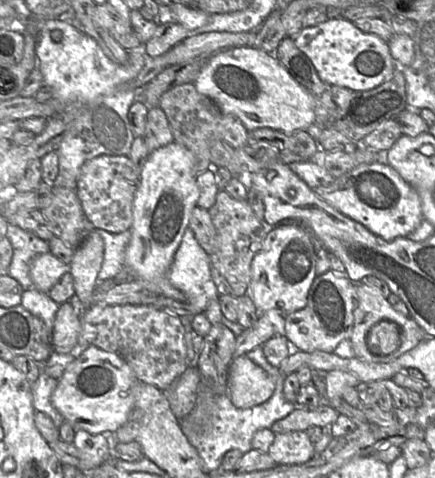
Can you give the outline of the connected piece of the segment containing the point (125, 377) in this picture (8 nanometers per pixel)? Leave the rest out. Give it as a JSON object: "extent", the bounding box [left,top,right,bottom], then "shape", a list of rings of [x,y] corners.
{"extent":[52,345,137,436],"shape":[[[90,345],[78,349],[77,357],[68,365],[58,385],[52,393],[52,403],[65,421],[76,430],[85,430],[91,434],[107,434],[112,436],[129,418],[134,408],[133,386],[137,381],[130,366],[119,355]]]}

